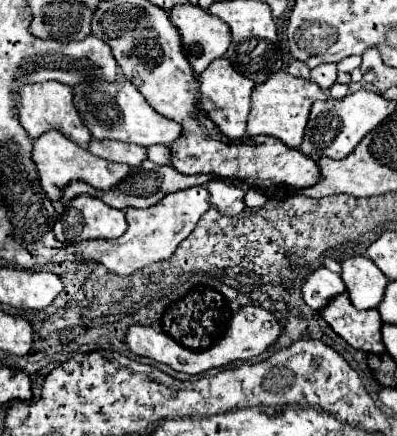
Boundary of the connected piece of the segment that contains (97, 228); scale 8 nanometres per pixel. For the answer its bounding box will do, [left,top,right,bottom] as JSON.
[53,195,127,243]

